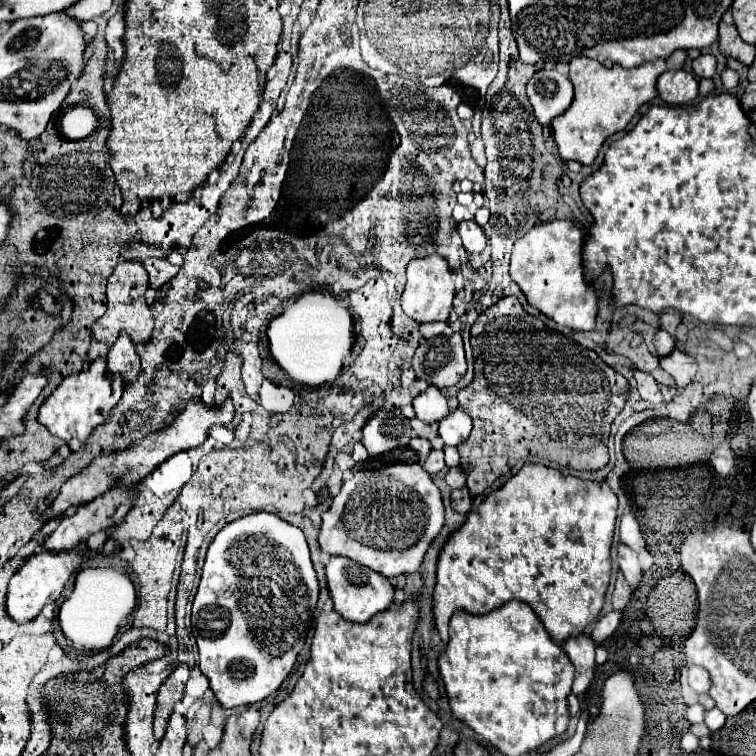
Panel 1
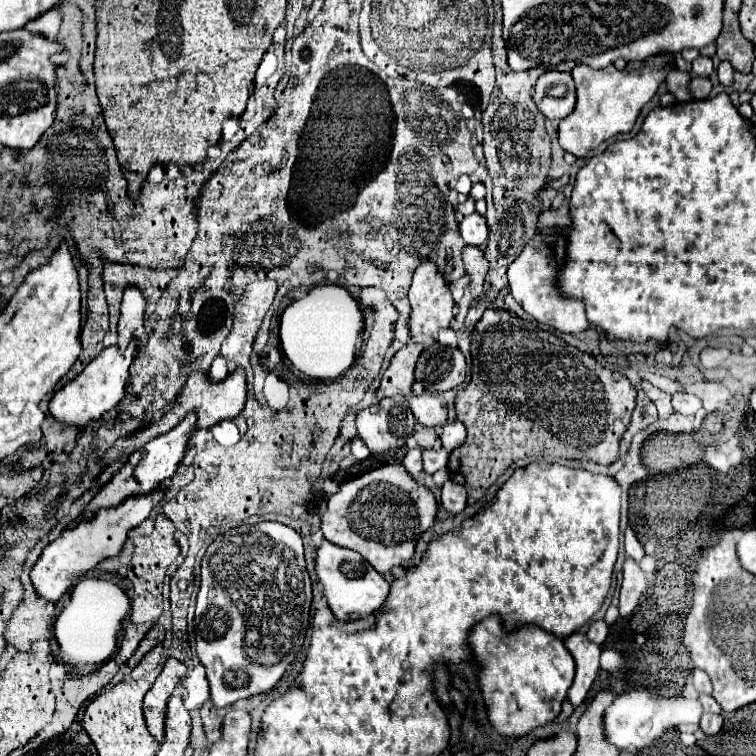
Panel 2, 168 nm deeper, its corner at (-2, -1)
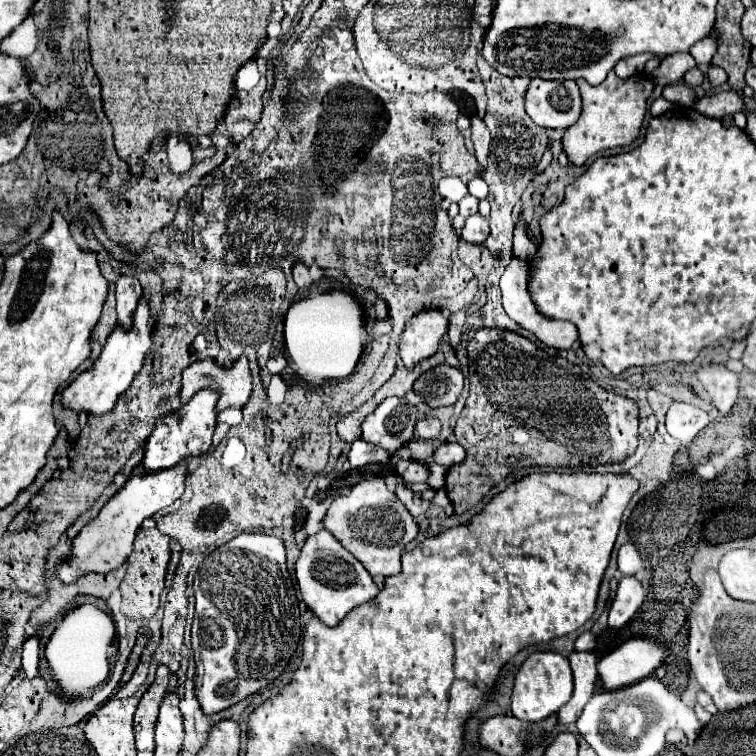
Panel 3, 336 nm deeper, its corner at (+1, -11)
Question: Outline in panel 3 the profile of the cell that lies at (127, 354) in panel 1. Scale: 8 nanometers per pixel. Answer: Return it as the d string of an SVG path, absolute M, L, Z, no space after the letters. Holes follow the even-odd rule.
M119 276L117 278L117 316L119 324L129 326L131 324L131 312L137 308L137 300L141 298L143 290L137 278L133 276Z

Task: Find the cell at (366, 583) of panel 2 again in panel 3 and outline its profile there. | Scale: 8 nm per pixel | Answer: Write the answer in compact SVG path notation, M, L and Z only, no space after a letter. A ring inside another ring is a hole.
M325 528L323 532L305 538L295 562L295 576L301 600L327 626L337 626L355 606L373 600L379 590L363 564L351 556L349 550L341 548L337 538Z

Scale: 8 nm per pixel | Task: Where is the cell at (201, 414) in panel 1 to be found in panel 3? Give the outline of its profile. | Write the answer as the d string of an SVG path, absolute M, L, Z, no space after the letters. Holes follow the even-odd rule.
M241 356L233 362L233 366L223 368L213 358L197 360L183 370L183 386L181 386L181 404L189 402L191 396L201 388L213 388L221 392L217 408L223 410L233 404L247 404L253 384L247 356Z

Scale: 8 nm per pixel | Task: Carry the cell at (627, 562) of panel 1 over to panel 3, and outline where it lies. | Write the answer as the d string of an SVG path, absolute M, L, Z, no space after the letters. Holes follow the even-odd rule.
M623 576L619 580L615 598L611 602L611 610L609 610L609 626L611 628L621 628L623 624L627 624L633 614L639 610L639 606L645 600L645 590L641 586L641 582L635 576Z

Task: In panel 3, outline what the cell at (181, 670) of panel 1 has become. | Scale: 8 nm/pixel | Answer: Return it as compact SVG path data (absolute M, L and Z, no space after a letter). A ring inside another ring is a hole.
M159 666L153 684L145 690L145 694L139 700L137 712L135 712L135 746L137 750L153 750L153 732L155 732L155 722L159 714L159 704L167 692L169 686L169 668Z

